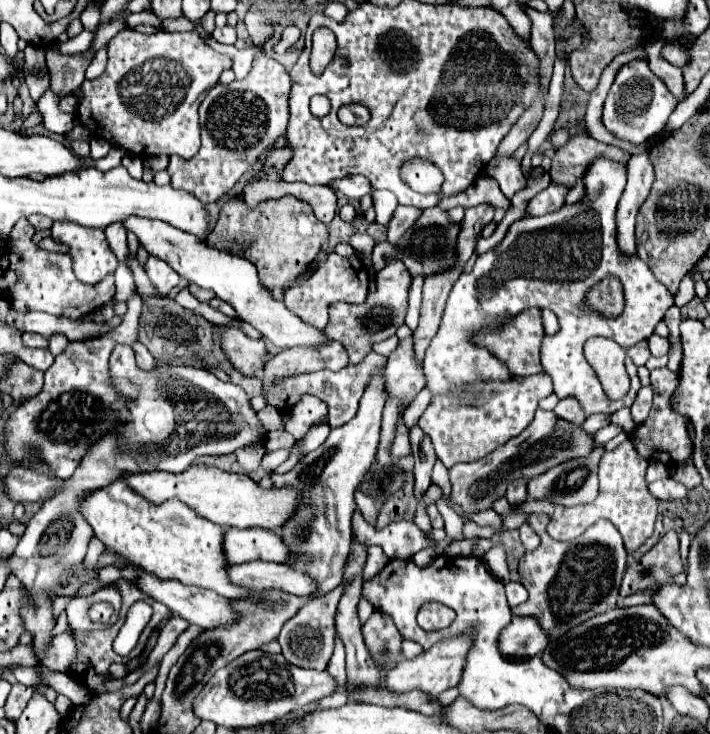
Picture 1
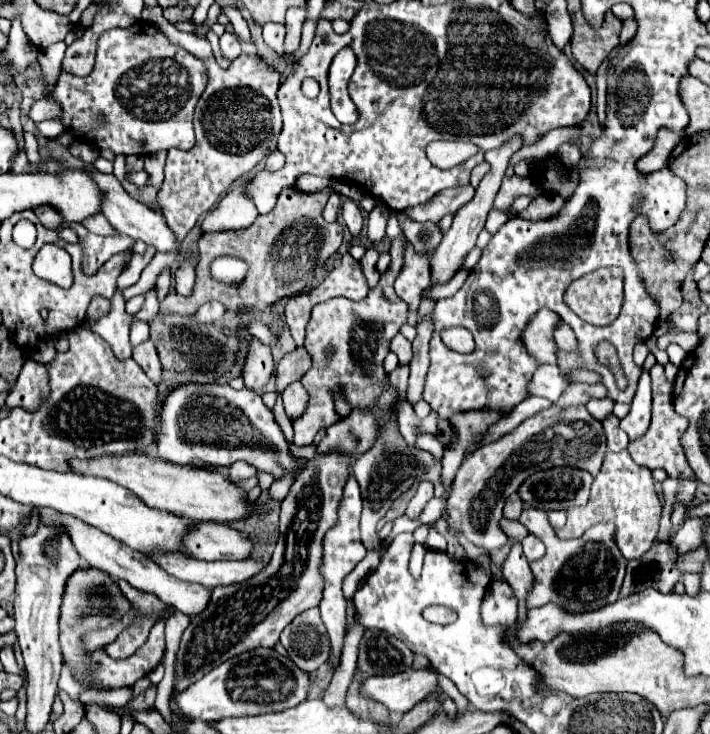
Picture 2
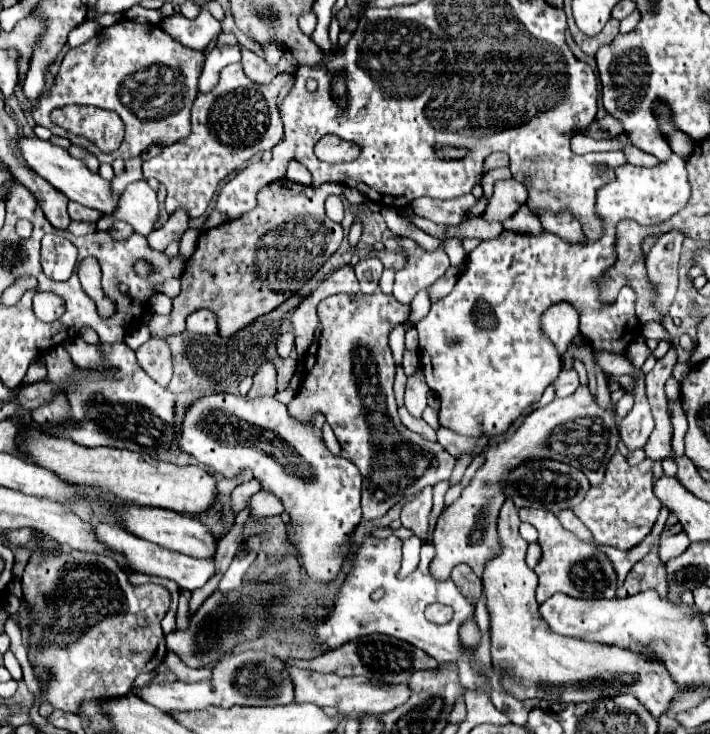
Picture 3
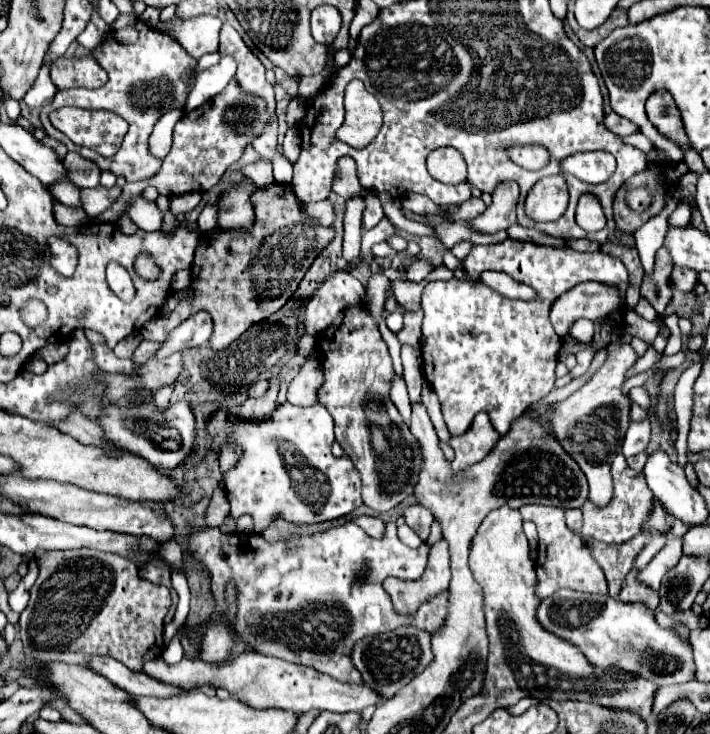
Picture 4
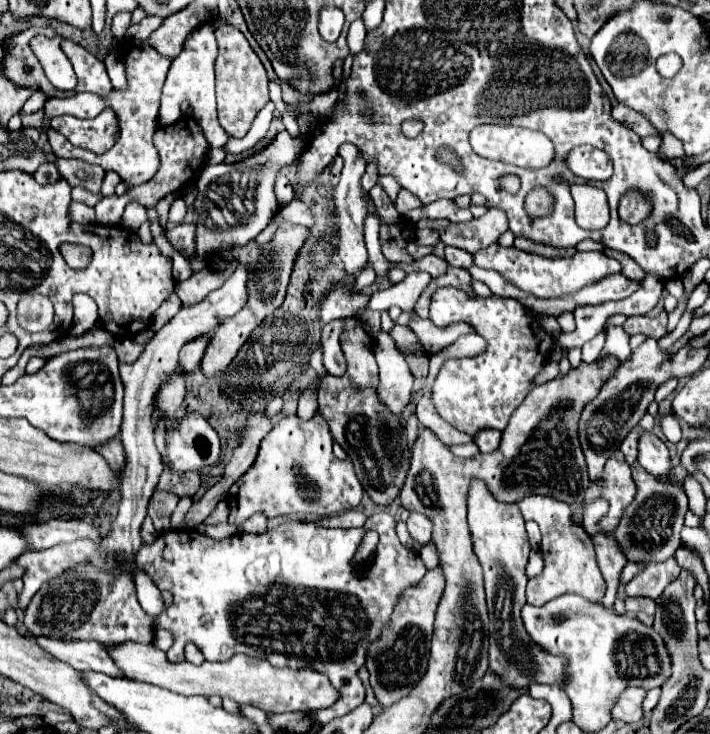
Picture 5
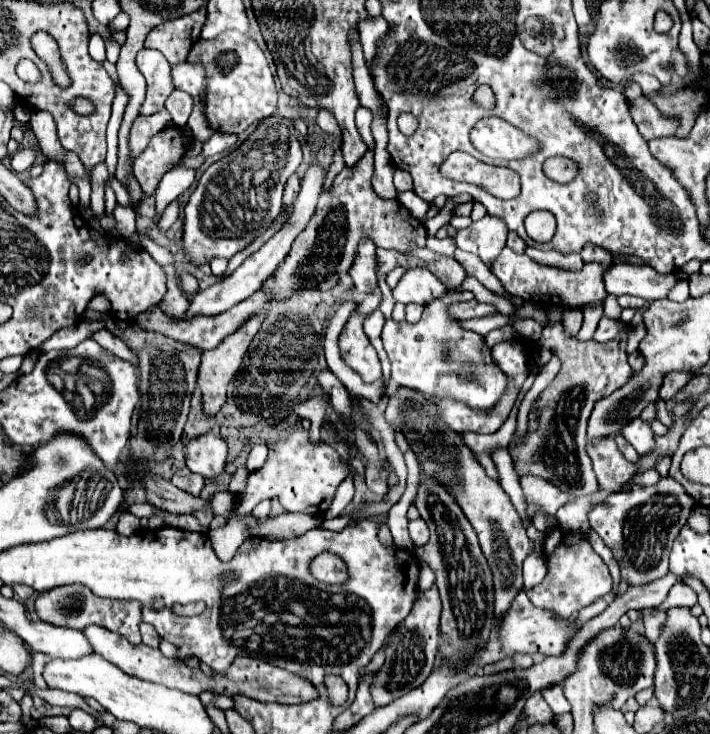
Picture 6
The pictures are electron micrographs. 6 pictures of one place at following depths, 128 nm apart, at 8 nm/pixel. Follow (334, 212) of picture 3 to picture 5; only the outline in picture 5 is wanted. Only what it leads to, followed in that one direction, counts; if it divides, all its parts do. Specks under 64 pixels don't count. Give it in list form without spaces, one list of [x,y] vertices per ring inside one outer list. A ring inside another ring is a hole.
[[[292,200],[288,206],[284,206],[282,214],[278,216],[280,220],[288,220],[288,222],[294,222],[294,224],[302,224],[306,228],[312,228],[314,226],[314,216],[310,212],[310,208],[302,202],[302,200]]]

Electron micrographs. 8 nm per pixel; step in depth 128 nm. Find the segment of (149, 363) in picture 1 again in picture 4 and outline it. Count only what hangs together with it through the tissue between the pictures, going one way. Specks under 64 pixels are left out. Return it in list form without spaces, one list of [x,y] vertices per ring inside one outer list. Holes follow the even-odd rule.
[[[142,340],[140,342],[140,346],[136,348],[136,352],[134,352],[134,362],[138,362],[138,364],[144,364],[144,362],[148,362],[156,352],[160,350],[160,344],[158,342],[150,342],[150,340]],[[165,386],[160,389],[158,389],[154,394],[154,400],[155,400],[155,406],[156,410],[158,412],[162,412],[162,410],[165,410],[166,407],[168,407],[171,395],[173,391],[173,386]]]

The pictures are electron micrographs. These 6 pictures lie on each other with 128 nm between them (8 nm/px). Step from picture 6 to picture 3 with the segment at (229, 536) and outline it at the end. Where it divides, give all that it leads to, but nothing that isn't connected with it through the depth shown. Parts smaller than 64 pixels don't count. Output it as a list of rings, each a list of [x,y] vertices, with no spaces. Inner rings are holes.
[[[212,394],[188,406],[186,416],[182,420],[182,428],[180,428],[178,448],[190,454],[192,458],[196,458],[202,466],[208,466],[222,476],[236,478],[240,470],[250,468],[254,472],[254,478],[260,480],[262,490],[276,494],[278,500],[284,504],[286,512],[292,516],[292,524],[288,526],[292,528],[290,538],[300,550],[308,576],[314,582],[328,586],[330,582],[336,580],[344,562],[352,554],[350,550],[352,534],[356,526],[360,524],[360,516],[362,516],[362,510],[360,510],[362,478],[360,478],[360,470],[350,460],[336,458],[324,446],[324,442],[320,440],[322,424],[324,424],[324,416],[320,414],[314,416],[312,424],[296,422],[294,418],[288,416],[286,406],[274,400],[272,396],[250,400],[250,398],[234,396],[234,394]]]

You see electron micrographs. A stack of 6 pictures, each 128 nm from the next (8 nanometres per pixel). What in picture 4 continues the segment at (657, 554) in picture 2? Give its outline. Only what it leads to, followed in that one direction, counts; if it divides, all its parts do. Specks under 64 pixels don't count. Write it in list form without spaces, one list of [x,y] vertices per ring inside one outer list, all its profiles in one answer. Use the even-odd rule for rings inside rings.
[[[634,568],[632,572],[628,572],[628,580],[624,580],[624,588],[618,594],[618,600],[622,602],[646,602],[652,610],[658,608],[658,592],[648,588],[646,584],[640,584],[640,580],[636,580],[638,570]]]

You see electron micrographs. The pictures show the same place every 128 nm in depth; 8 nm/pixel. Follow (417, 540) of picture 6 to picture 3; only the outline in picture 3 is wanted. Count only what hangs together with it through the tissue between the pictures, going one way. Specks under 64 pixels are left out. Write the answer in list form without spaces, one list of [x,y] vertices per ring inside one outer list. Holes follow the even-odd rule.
[[[424,488],[416,498],[408,500],[402,506],[402,526],[410,528],[420,540],[426,540],[428,534],[428,516],[432,510],[432,488]]]

